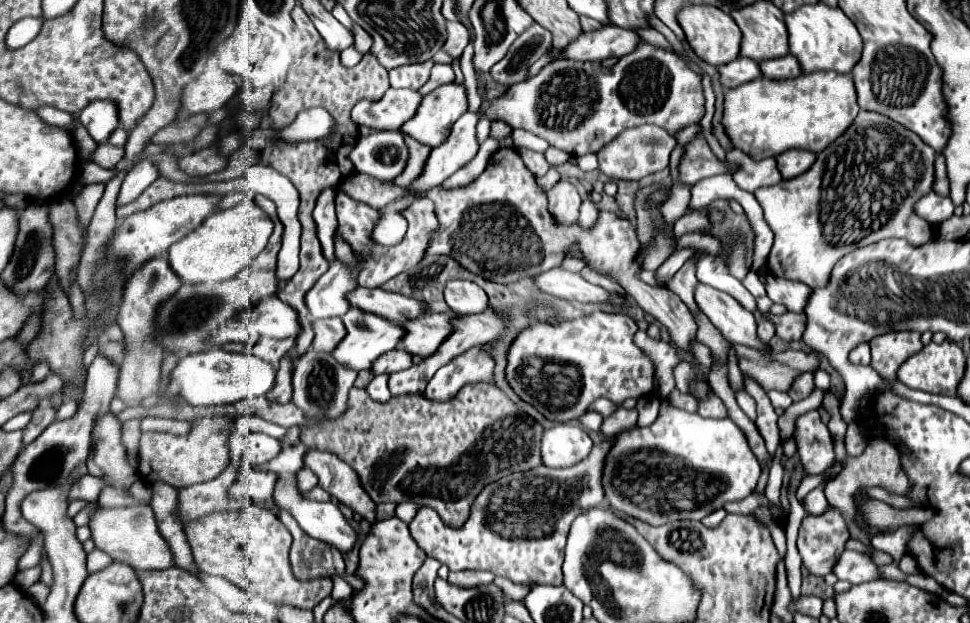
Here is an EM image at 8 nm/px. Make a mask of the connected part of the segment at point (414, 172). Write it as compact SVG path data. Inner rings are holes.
M406 136L406 144L408 144L408 148L410 148L410 164L406 166L406 172L402 172L402 176L398 176L398 178L394 180L398 186L408 186L408 184L412 184L412 182L424 172L426 160L428 160L430 150L432 150L430 146L420 144L418 140L414 140L414 138L410 138L410 136Z

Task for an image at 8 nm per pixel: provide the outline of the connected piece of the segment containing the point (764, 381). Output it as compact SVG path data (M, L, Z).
M734 344L738 366L744 376L756 380L766 392L782 390L786 392L800 372L814 372L818 368L816 354L786 350L774 354L754 352L752 348Z

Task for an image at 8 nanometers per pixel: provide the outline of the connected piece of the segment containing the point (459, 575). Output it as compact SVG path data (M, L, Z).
M462 570L462 572L450 572L448 580L450 580L450 584L462 586L462 588L472 588L472 586L490 584L494 580L494 574L486 572L486 570Z

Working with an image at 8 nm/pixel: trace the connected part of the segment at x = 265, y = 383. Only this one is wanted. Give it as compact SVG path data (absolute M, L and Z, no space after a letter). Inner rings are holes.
M212 348L206 352L184 356L176 368L170 372L170 384L176 386L176 394L190 406L224 406L246 398L264 396L274 384L274 368L258 360L252 354L224 352L222 348Z

